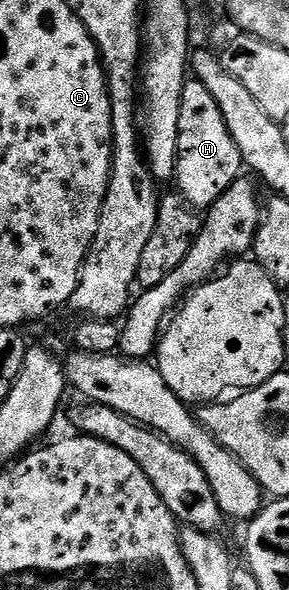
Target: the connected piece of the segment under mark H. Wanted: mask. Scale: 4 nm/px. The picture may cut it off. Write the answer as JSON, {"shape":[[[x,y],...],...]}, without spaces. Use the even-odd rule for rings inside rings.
{"shape":[[[187,79],[180,102],[178,167],[174,169],[178,195],[195,210],[209,210],[243,172],[242,155],[232,142],[232,134],[228,134],[228,126],[224,126],[224,114],[220,114],[212,94],[200,81]]]}

